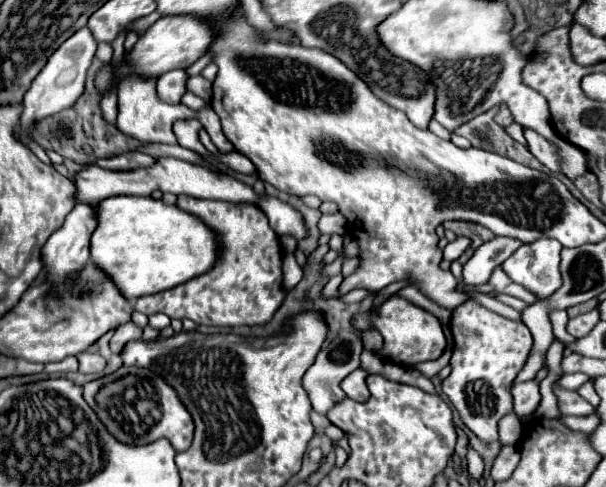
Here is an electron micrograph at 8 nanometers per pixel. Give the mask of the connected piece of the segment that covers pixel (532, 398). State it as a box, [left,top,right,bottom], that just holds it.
[511,380,541,418]

